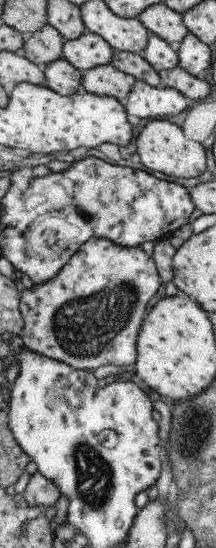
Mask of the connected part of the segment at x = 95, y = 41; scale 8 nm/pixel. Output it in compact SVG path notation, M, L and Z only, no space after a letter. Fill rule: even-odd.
M85 31L77 39L66 40L62 47L64 58L79 71L111 64L115 50L96 33Z

